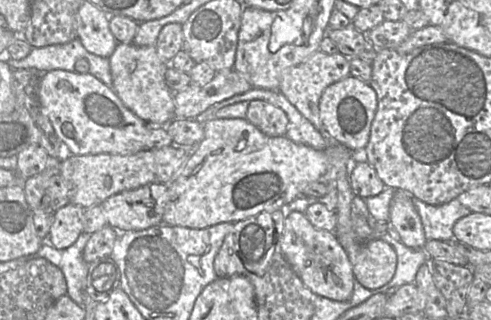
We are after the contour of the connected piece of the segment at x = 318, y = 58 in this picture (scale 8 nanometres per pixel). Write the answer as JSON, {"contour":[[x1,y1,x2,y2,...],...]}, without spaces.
{"contour":[[319,50,300,64,284,70,281,76,278,91,319,131,327,146,340,143,327,132,320,120,320,97,328,86,350,76,349,60,339,52,329,55]]}

